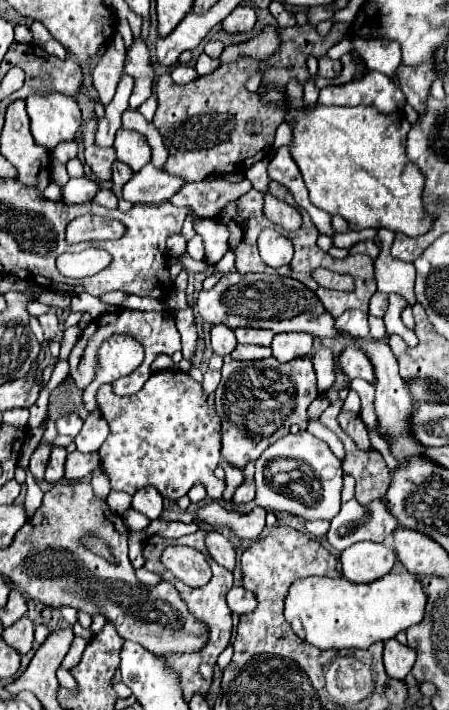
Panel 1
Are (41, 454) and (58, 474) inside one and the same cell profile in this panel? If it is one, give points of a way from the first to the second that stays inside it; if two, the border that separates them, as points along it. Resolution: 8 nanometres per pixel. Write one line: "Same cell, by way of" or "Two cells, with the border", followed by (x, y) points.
Two cells, with the border (44, 479), (46, 466), (48, 460), (50, 459), (52, 447)

